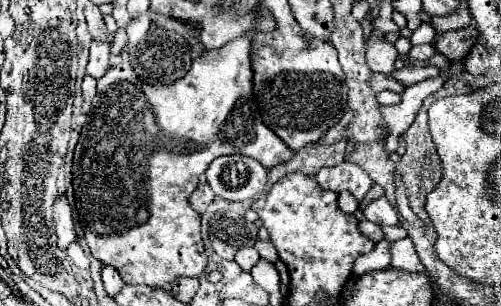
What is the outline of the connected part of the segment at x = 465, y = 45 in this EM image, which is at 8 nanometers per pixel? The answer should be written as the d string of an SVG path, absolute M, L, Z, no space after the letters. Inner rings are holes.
M464 27L456 31L446 31L436 41L436 51L440 51L448 61L456 61L468 55L468 51L476 45L480 33L476 27Z

